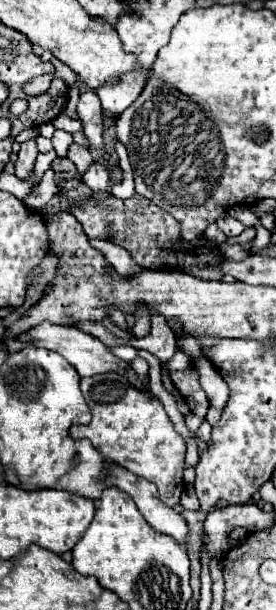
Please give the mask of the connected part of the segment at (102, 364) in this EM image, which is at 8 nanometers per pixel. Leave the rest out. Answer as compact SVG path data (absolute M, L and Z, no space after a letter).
M42 322L34 328L30 328L28 332L22 332L18 336L18 340L22 344L32 344L32 346L38 346L38 348L46 348L46 350L54 350L58 354L62 354L78 372L80 378L88 378L88 376L94 376L94 374L104 374L104 372L122 372L134 386L138 388L144 388L148 390L148 378L138 378L130 364L128 362L122 362L118 360L114 354L108 352L108 348L94 336L82 332L80 328L76 326L66 326L66 324L52 324L52 322Z

